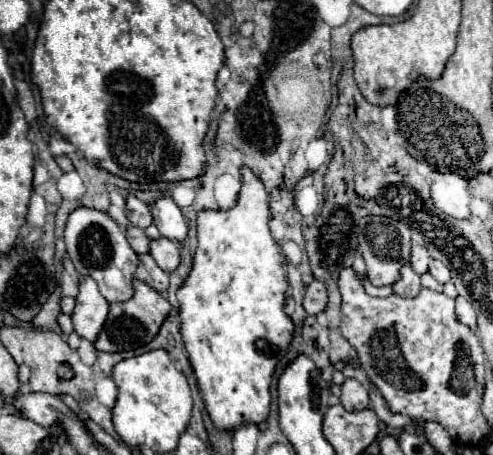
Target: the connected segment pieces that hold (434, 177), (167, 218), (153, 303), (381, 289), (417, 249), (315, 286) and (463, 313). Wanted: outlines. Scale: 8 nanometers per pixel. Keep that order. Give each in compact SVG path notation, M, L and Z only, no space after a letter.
M431 172L431 200L437 210L455 220L471 218L469 194L463 188L463 176L457 172Z
M169 196L157 198L149 208L151 208L151 216L153 216L155 226L159 228L159 232L165 238L177 240L177 242L185 240L185 236L187 236L185 218L183 218L179 206Z
M135 280L133 288L135 288L135 294L129 300L125 300L121 304L111 304L107 322L103 324L97 340L93 342L95 350L103 350L103 352L135 350L135 348L151 342L153 336L157 334L163 318L171 310L171 304L167 302L167 298L163 294L159 294L157 290L153 290L149 284L145 284L141 280Z
M367 276L363 278L363 286L369 296L391 296L393 294L393 286L373 286Z
M413 246L411 248L411 268L417 274L427 272L429 270L429 262L431 262L431 256L429 256L429 252L423 246Z
M313 280L307 286L305 298L303 298L303 308L309 314L319 314L325 306L327 306L327 290L325 290L325 286L319 280Z
M457 296L455 298L455 304L457 304L457 316L463 324L467 324L471 330L477 330L477 314L473 310L473 306L463 298L463 296Z

